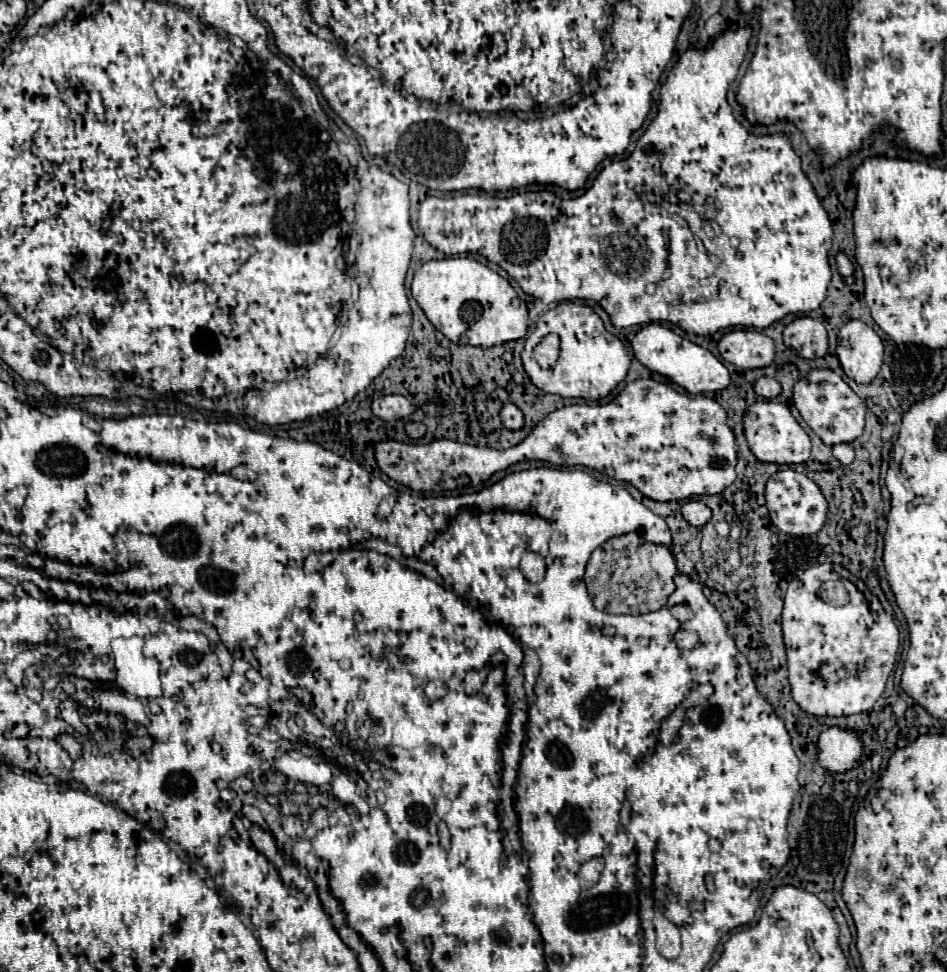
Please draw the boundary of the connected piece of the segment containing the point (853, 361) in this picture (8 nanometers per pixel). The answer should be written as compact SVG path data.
M848 321L838 333L836 357L844 373L856 383L870 383L882 367L882 339L862 321Z

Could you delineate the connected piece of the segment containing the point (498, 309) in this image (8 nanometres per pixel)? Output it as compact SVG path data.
M458 257L424 263L414 273L412 297L418 301L430 323L452 343L464 341L474 347L494 347L522 339L528 331L526 303L514 307L512 299L516 297L516 291L512 285L476 259Z

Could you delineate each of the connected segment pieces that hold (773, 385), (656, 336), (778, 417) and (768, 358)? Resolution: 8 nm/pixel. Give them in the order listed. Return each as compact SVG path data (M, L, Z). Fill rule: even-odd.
M760 377L760 379L754 381L752 387L754 387L756 395L760 395L760 397L764 397L764 399L774 399L774 397L780 393L780 385L778 385L778 381L772 379L772 377Z
M648 323L646 327L642 327L634 335L630 345L632 345L634 357L644 367L648 367L654 373L664 375L666 379L684 387L692 395L706 393L706 391L720 391L720 389L728 387L728 383L730 383L728 369L708 349L702 349L700 345L676 335L672 329L668 329L660 323Z
M756 401L750 405L744 413L744 435L746 441L762 463L776 463L776 465L798 465L806 463L810 457L810 437L804 433L804 429L798 425L798 421L792 417L790 409L782 403L774 401Z
M730 331L718 341L720 357L742 369L768 367L774 361L774 343L758 331Z

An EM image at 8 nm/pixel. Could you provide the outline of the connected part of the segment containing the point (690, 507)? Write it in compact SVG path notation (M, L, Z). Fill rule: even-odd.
M696 499L682 505L682 517L694 527L702 527L710 519L710 515L712 515L710 509L704 503L696 501Z

